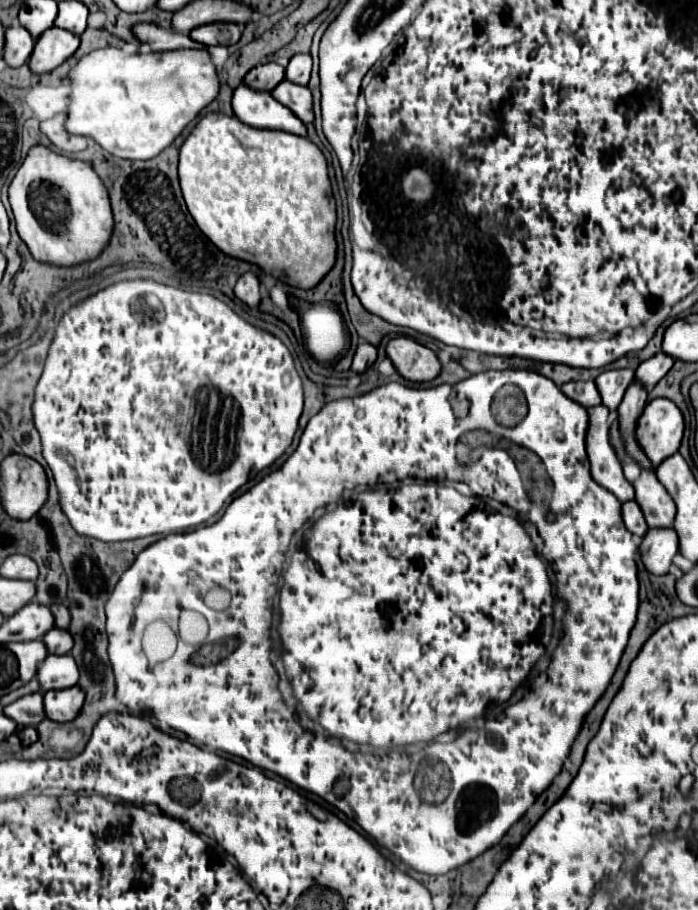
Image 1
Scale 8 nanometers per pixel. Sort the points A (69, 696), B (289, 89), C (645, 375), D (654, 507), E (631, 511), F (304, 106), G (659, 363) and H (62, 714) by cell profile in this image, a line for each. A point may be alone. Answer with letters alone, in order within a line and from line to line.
A H
B F
C G
D
E

